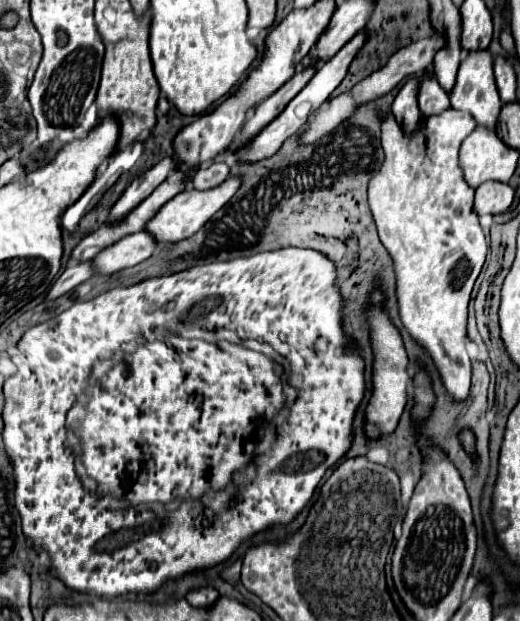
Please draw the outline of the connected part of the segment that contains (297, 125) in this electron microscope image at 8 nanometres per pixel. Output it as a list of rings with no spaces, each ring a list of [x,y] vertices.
[[[358,32],[328,64],[324,64],[322,70],[318,70],[318,72],[312,76],[312,80],[302,88],[302,92],[300,92],[296,98],[290,100],[290,104],[286,106],[286,110],[284,110],[266,130],[262,130],[262,134],[258,134],[258,140],[254,140],[254,142],[250,142],[250,144],[246,146],[246,152],[242,154],[242,160],[246,160],[246,162],[262,160],[262,158],[274,154],[274,150],[278,150],[278,146],[282,146],[282,142],[284,142],[288,136],[296,134],[296,132],[314,116],[314,112],[328,100],[328,96],[336,90],[336,86],[344,80],[350,62],[352,62],[354,56],[358,54],[358,50],[364,46],[364,42],[366,42],[366,34],[364,34],[364,32]]]

